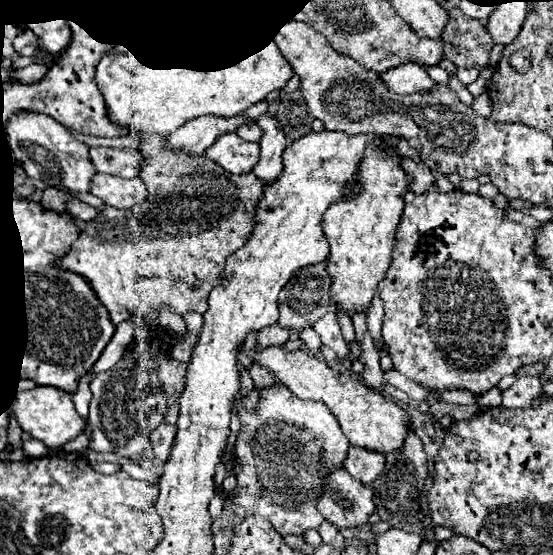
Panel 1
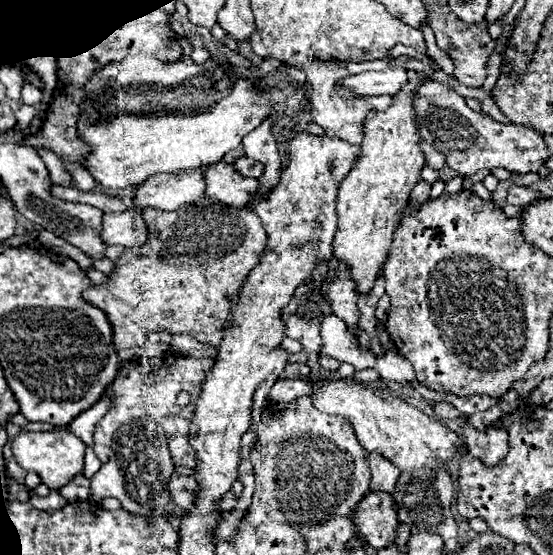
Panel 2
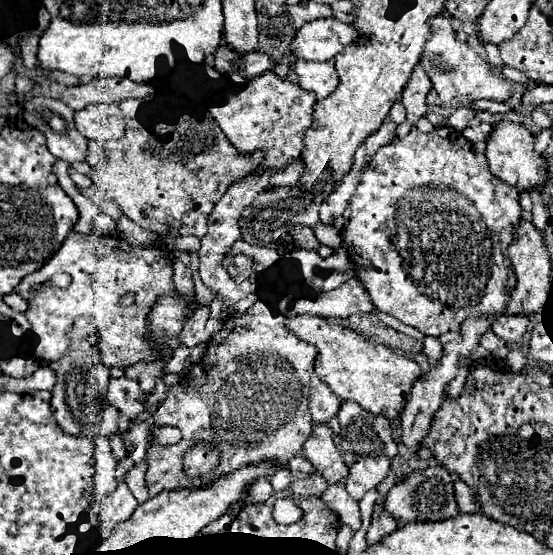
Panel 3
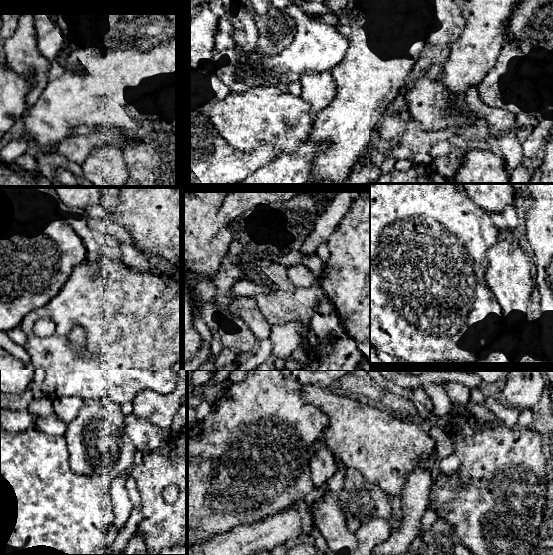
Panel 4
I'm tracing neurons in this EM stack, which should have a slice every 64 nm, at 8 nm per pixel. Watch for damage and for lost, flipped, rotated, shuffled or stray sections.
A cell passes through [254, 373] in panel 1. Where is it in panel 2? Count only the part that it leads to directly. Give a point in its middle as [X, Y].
[286, 390]

